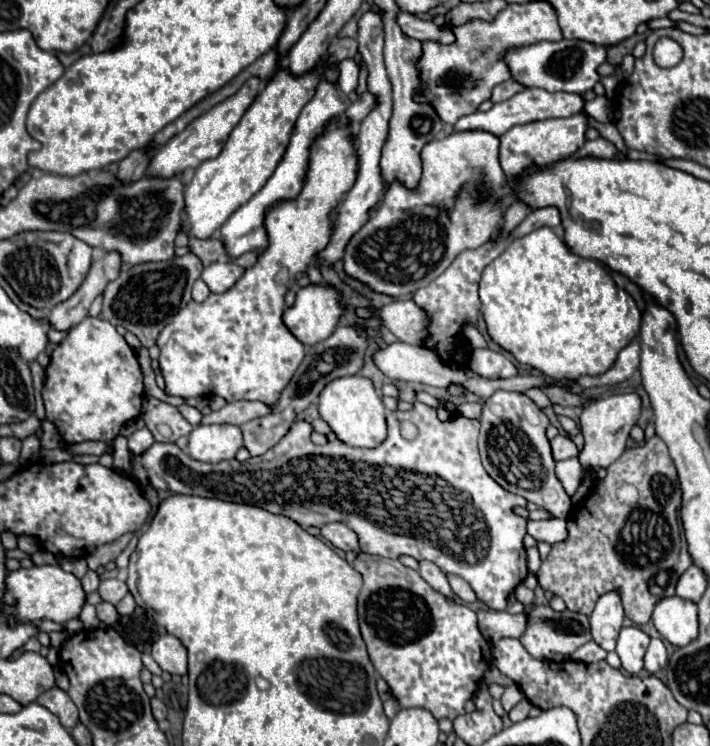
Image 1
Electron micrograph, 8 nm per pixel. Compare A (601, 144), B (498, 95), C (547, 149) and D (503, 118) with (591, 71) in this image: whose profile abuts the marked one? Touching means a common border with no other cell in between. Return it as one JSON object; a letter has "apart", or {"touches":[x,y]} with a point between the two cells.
{"A":"apart","B":{"touches":[518,82]},"C":"apart","D":{"touches":[554,91]}}

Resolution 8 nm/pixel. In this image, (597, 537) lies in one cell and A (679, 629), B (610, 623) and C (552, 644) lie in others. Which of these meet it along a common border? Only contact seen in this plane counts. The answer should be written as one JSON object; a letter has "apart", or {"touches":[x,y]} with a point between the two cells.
{"A":{"touches":[656,603]},"B":{"touches":[620,598]},"C":{"touches":[578,612]}}

